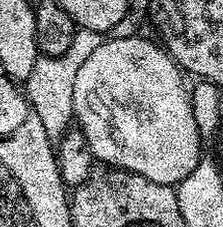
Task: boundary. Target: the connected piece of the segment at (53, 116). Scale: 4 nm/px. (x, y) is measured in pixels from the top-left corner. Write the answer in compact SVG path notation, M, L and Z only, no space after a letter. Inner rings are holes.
M77 29L74 35L74 43L62 51L57 57L37 57L34 63L34 71L30 71L30 79L23 82L24 94L29 103L38 111L38 119L42 127L46 127L46 135L53 139L59 139L70 129L74 118L74 79L78 76L78 67L86 63L86 59L97 49L102 40L101 34L85 29Z

